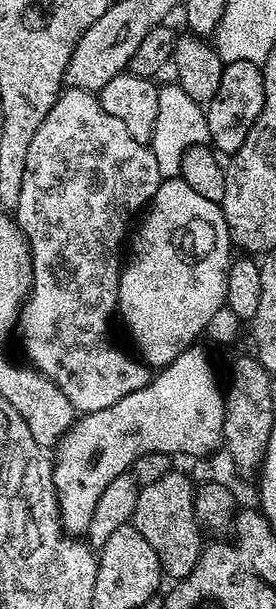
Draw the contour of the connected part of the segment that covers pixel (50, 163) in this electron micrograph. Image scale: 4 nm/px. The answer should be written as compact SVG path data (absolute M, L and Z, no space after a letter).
M63 88L62 94L56 99L52 111L44 115L44 123L36 127L36 135L32 135L32 143L28 143L28 155L24 159L24 177L20 187L20 203L16 210L16 220L22 234L26 236L26 241L30 244L30 258L32 259L32 271L34 278L30 284L30 293L25 301L22 302L22 312L18 315L17 328L22 329L22 345L26 348L25 360L39 369L64 395L68 395L68 403L79 414L91 413L92 411L104 411L104 407L112 407L112 403L120 403L124 395L132 395L132 391L140 391L150 382L152 369L141 360L129 357L122 349L114 346L114 337L110 334L110 328L116 321L118 313L118 284L124 264L124 242L126 237L126 224L130 221L130 216L143 207L149 206L150 200L156 195L159 185L164 178L160 173L160 168L156 163L156 155L153 154L150 145L141 145L128 135L128 127L116 119L116 115L108 115L104 111L101 100L95 94L89 93L87 89Z

